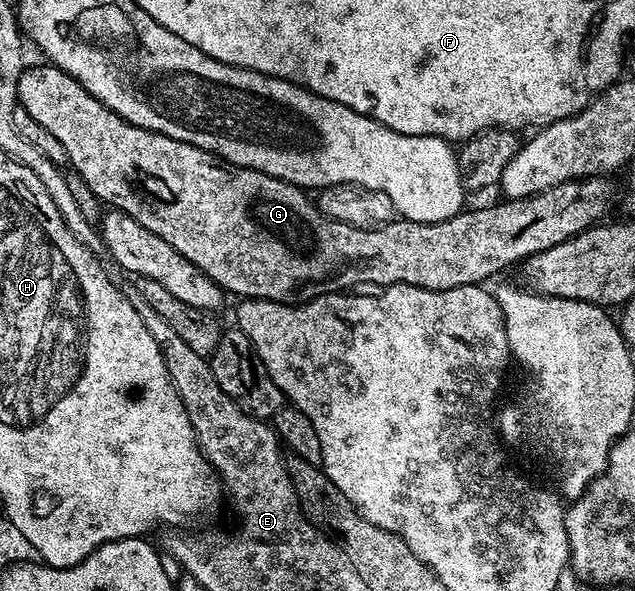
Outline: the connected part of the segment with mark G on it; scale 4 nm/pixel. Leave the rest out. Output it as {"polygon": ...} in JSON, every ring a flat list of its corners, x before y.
{"polygon":[[54,65,42,66,28,66,21,73,21,77,17,81,18,106,23,107,25,113,29,113,29,117,33,117,33,121,45,125,45,129,49,129,49,133,53,133,53,137,57,137,57,141,61,141,61,145,65,145,67,163,70,166,75,166,74,174,83,179,85,185,89,185,91,192,99,198,100,204,116,211,124,211,129,217,133,217,133,221,145,225,145,229,149,229,149,233,157,233,157,237,161,237,161,241,173,245,173,249,177,249,177,253,181,253,181,257,193,261,193,265,197,265,197,269,205,272,218,287,223,288,224,292,231,294,232,291,233,294,239,295,238,297,243,299,272,299,275,303,286,303,292,298,290,295,298,287,307,287,310,283,323,283,326,279,340,279,343,283,383,283,379,285,408,283,414,287,424,287,430,291,444,291,454,287,479,285,487,281,483,279,493,278,498,271,503,271,506,267,513,266,514,263,515,266,522,264,524,259,533,257,533,253,553,249,553,245,561,245,565,240,572,239,575,235,587,230,588,227,596,226,606,216,603,214,610,209,611,202,614,199,616,202,617,199,617,191,615,195,615,187,610,183,610,178,602,175,592,175,590,179,574,179,524,199,504,198,503,203,495,203,492,207,479,207,476,211,464,209,458,215,453,216,452,219,437,221,436,223,411,223,408,219,400,218,398,221,391,221,374,229,350,227,344,223,338,223,335,219,326,219,319,211,316,200,312,196,310,199,307,196,310,194,304,188,296,187,293,183,286,183,285,180,272,175,261,173,257,169,249,169,236,163,227,163,212,151,194,147,185,141,177,141,168,135,162,135,149,129,141,129,129,121,125,121,117,113,113,113,113,109,109,109,101,101,97,101,97,97,93,97,93,93,89,93,77,80,69,77,69,73,65,73,61,68]]}

